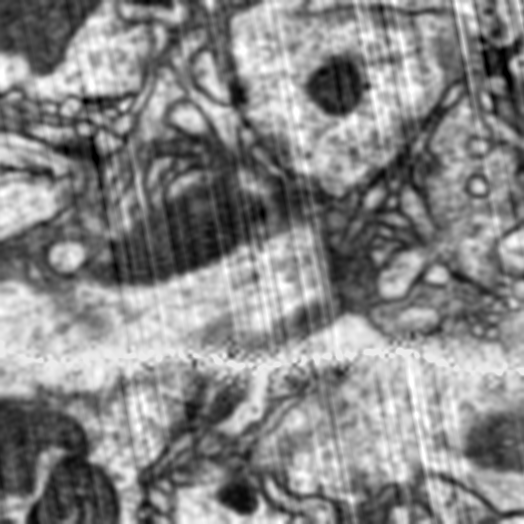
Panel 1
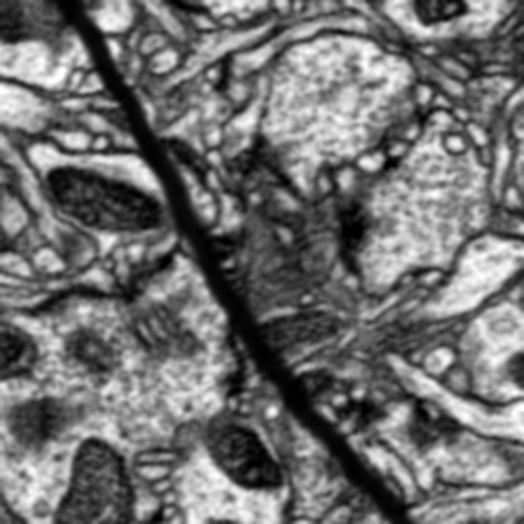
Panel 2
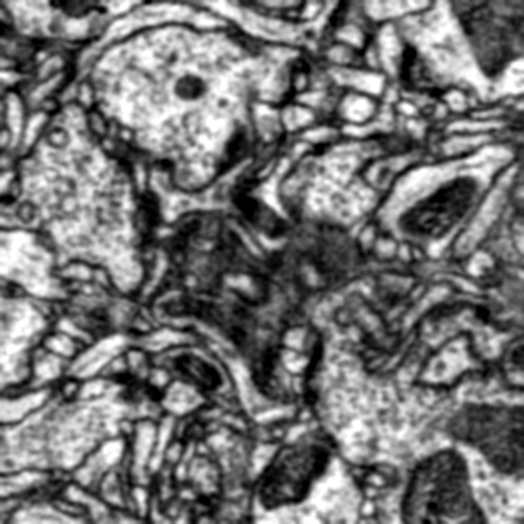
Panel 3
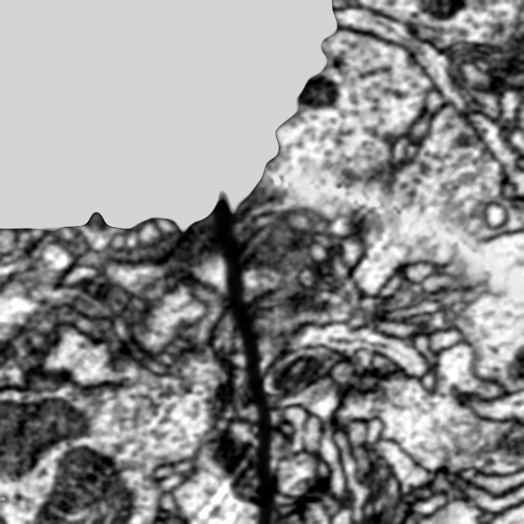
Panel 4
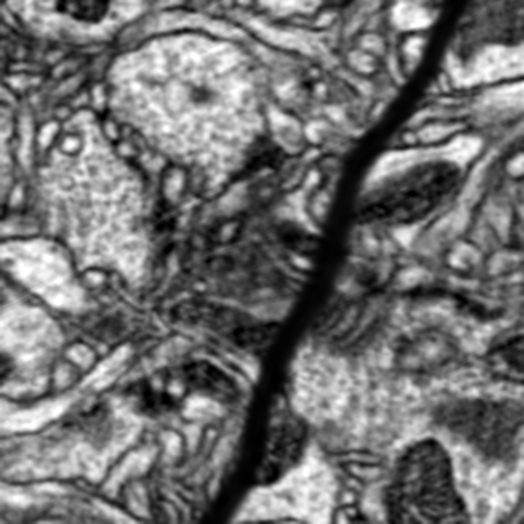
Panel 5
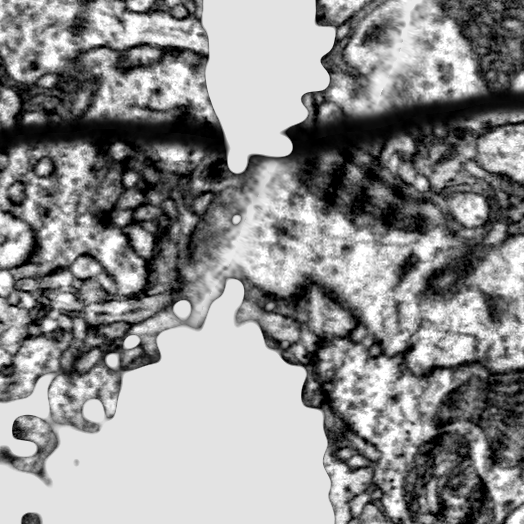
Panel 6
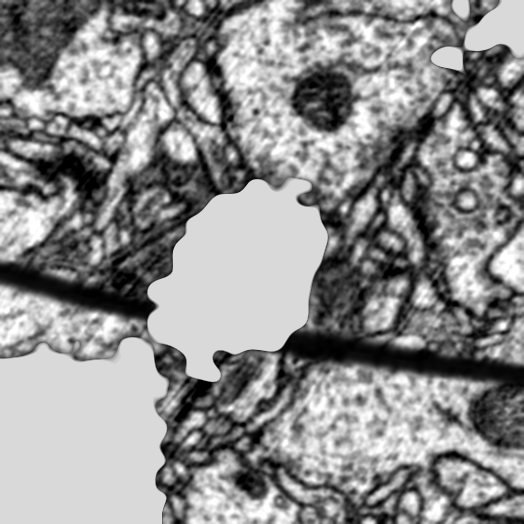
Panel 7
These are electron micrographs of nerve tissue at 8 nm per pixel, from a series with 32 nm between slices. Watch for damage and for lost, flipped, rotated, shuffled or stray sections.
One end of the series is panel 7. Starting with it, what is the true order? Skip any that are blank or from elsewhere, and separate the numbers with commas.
7, 1, 6, 4, 3, 5, 2

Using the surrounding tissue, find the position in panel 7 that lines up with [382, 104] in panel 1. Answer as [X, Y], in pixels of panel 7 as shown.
[371, 115]

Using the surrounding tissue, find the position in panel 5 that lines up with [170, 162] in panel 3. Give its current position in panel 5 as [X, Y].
[183, 169]

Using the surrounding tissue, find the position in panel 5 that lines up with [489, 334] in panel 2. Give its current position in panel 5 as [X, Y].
[35, 333]

